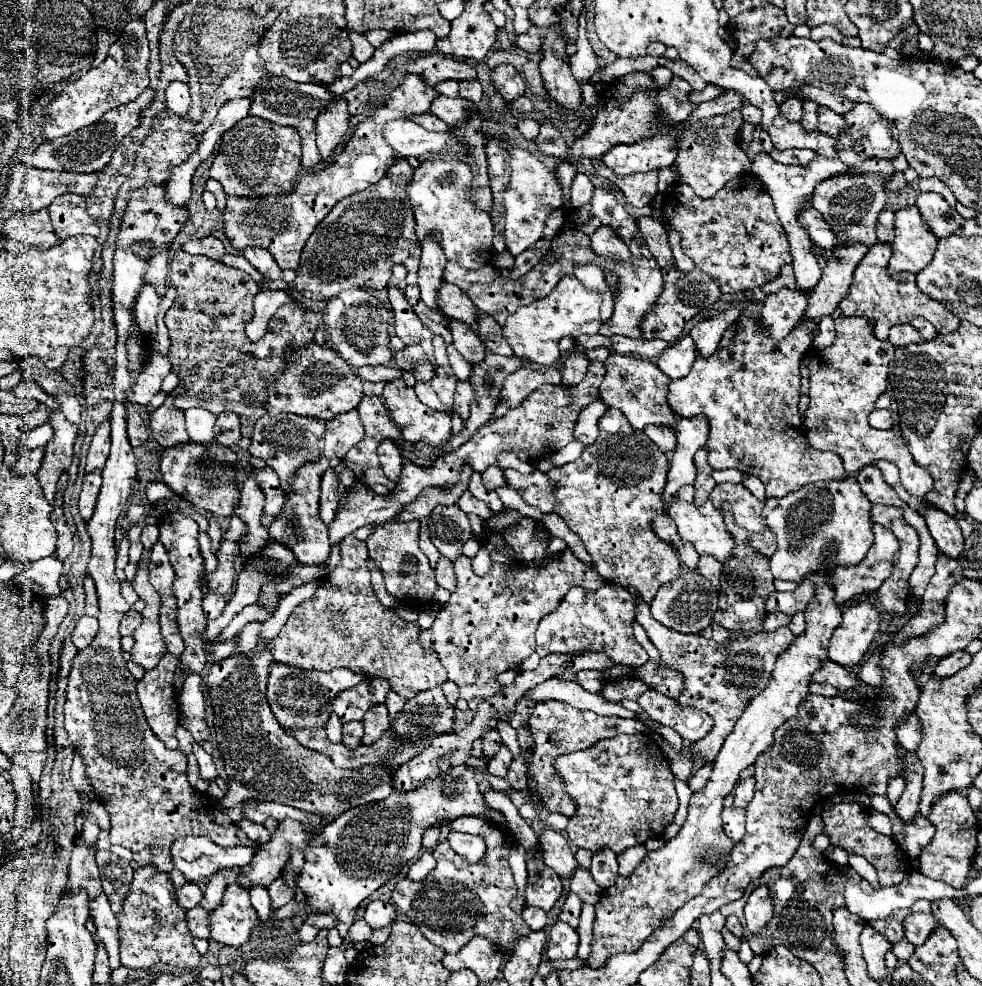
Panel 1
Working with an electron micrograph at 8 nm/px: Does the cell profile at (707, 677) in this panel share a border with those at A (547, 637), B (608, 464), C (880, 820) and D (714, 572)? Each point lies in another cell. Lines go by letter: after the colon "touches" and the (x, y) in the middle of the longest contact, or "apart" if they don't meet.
A: touches (636, 608)
B: touches (644, 600)
C: apart
D: apart

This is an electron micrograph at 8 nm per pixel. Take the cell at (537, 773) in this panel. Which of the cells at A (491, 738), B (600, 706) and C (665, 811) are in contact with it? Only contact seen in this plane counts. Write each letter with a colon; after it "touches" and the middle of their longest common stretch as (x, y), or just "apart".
A: apart
B: touches (586, 709)
C: touches (582, 750)

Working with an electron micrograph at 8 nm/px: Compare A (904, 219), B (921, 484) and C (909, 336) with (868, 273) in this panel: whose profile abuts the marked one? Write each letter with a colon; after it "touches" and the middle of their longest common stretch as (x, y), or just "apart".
A: touches (898, 272)
B: touches (854, 315)
C: touches (896, 324)

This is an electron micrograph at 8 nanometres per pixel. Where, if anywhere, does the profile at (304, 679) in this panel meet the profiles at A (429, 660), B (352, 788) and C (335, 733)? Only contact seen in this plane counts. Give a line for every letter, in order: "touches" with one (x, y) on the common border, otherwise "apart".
A: touches (320, 670)
B: touches (269, 703)
C: touches (328, 720)

